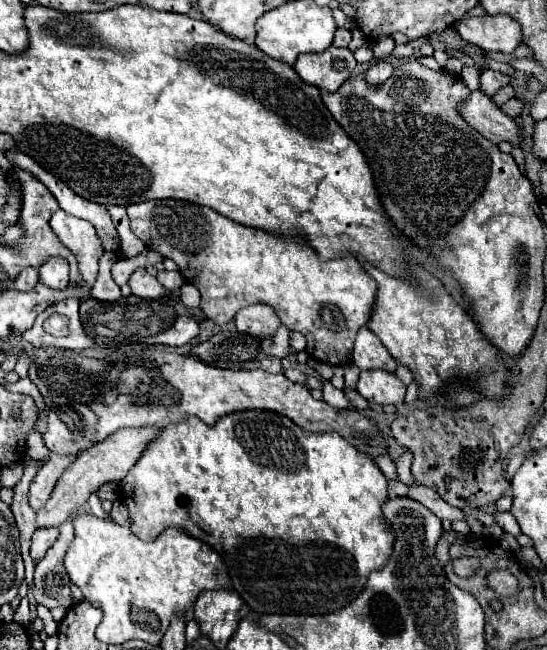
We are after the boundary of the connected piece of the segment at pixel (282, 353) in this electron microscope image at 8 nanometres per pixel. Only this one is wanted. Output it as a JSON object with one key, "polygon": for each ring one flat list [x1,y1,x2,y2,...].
{"polygon":[[280,326,278,332,272,338,262,342,262,350,268,356,274,356,274,358,286,358,288,352,290,352,290,344,288,342,290,342,290,330]]}

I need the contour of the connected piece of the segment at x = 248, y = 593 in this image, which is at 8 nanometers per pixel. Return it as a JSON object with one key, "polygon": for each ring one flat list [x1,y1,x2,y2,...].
{"polygon":[[246,410,246,412,234,412,218,420,216,426,208,426,202,420,196,420,196,416,190,416,186,422,170,424,166,426,160,436,148,444,146,452,138,460,138,464,128,472,124,478,126,486,120,494,122,502,128,506,132,526,130,530,140,540,156,540,166,528,180,528,188,536,194,536,208,546,212,546,228,564,232,588,236,594,250,606,256,614,296,614,296,616,308,616,308,614,326,614,336,612,338,608,344,608,366,588,366,580,370,572,382,568,386,560,390,560,390,548,394,548,394,532,388,524,388,520,382,514,382,504,388,500,388,480,380,472,374,460,358,452,354,446,350,446,340,434,336,432,304,432,300,426,296,426,290,418,276,414,276,412,258,412,258,410]]}

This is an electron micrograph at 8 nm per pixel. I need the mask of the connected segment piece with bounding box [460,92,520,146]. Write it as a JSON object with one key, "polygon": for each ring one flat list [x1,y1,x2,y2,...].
{"polygon":[[472,92,470,98,460,106,460,114,476,132,494,144,508,140,512,146,520,146,516,122,506,116,486,94]]}

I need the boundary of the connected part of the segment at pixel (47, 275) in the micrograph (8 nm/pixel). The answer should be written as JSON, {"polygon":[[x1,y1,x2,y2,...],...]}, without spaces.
{"polygon":[[52,256,50,260,46,260,40,268,40,282,50,286,50,288,66,288,68,286,68,272,70,272,70,264,66,258,60,256]]}

